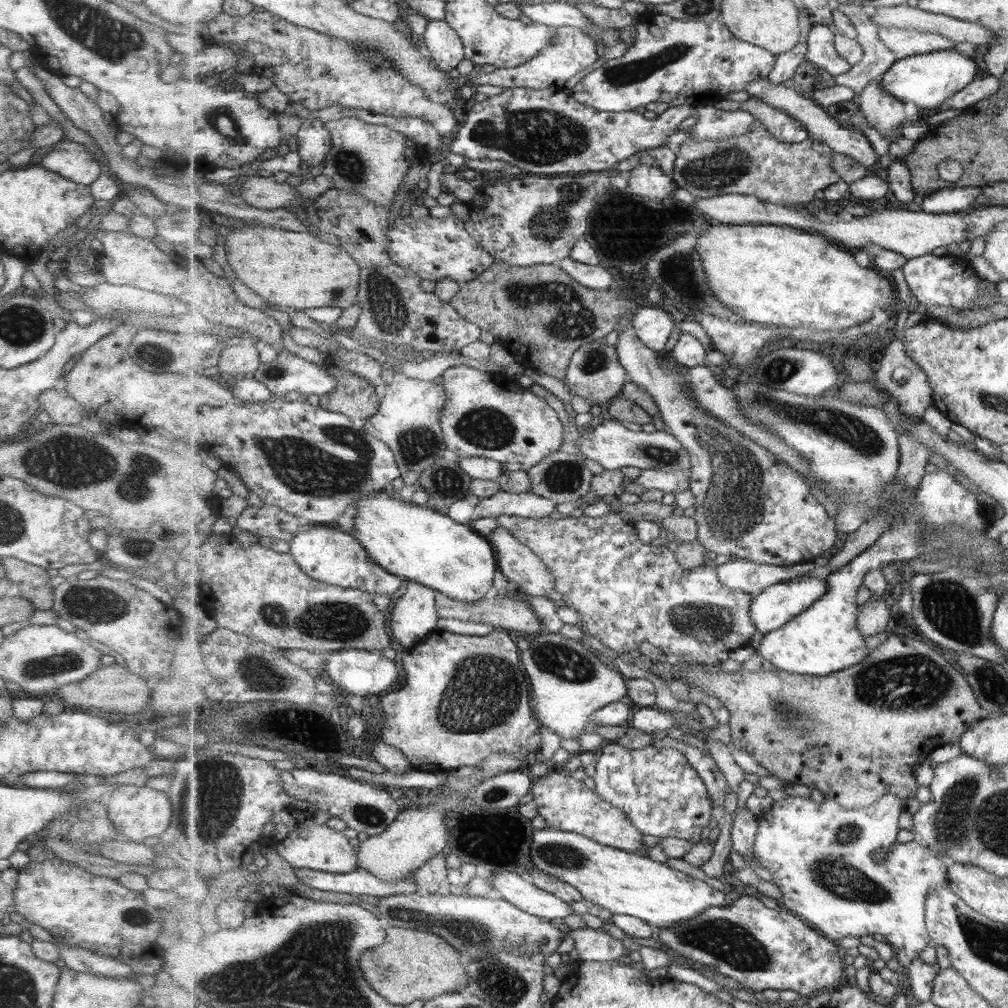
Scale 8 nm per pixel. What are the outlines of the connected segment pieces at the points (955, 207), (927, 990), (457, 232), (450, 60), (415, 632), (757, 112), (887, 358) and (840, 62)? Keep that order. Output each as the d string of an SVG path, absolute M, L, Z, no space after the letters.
M972 186L944 188L927 194L921 206L925 212L933 214L957 213L974 204L983 191Z
M920 957L906 966L910 992L918 1002L932 1000L934 993L934 982L940 972L939 965L929 964Z
M453 213L442 219L428 215L418 221L411 218L407 221L398 215L388 237L388 253L392 259L425 281L455 280L462 285L475 280L495 262L494 256L466 229L466 222Z
M446 20L428 21L425 33L419 40L427 46L436 66L442 71L457 69L465 60L462 38Z
M408 581L407 589L394 604L390 614L392 638L404 648L412 647L438 628L436 605L438 590Z
M750 96L743 104L743 109L753 113L753 116L761 120L768 131L777 137L777 140L791 144L810 140L811 133L805 128L805 125L789 113L781 112L781 109L771 106L757 97Z
M900 336L886 348L881 365L876 372L879 384L883 385L885 390L900 402L900 410L905 414L905 418L911 422L923 420L922 416L925 414L925 410L932 406L933 389L926 372L913 361L913 358L907 357L905 345L903 345Z
M813 24L806 34L808 51L806 59L824 68L832 76L843 76L852 70L845 57L836 49L835 29L833 26Z

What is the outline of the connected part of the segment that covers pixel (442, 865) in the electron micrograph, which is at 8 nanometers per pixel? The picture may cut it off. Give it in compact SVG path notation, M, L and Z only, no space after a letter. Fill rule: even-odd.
M439 853L417 872L414 872L412 878L420 886L422 893L447 894L453 885L449 880L449 873L447 873L449 869L445 856L443 853Z

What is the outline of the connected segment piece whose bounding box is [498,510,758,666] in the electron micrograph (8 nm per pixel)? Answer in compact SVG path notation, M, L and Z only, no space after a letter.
M610 510L608 513L595 518L583 514L577 518L566 516L563 519L550 517L538 519L503 515L498 518L498 523L501 527L510 530L513 536L516 536L523 544L526 544L535 554L538 554L543 559L543 563L551 569L554 580L556 580L554 582L554 590L562 594L563 600L561 603L578 612L582 619L581 630L583 630L585 634L592 635L603 645L618 654L633 652L633 650L639 648L641 642L647 641L657 647L664 655L675 654L676 656L680 656L684 658L685 663L691 666L720 664L722 661L719 660L719 652L736 651L737 649L743 648L745 645L749 645L749 640L751 640L753 634L758 631L751 615L751 606L754 599L752 594L729 588L727 585L723 584L717 572L718 566L701 566L693 570L683 569L678 562L676 552L666 547L665 542L658 546L644 544L640 539L635 524L633 525L626 522L625 518L622 518L622 514L618 511Z

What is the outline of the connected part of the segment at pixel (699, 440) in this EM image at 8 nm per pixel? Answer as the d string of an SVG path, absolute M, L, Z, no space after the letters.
M628 313L621 318L617 331L619 336L615 346L619 353L619 363L627 369L629 380L635 381L654 396L664 424L693 456L690 488L697 497L694 517L698 520L699 542L714 553L783 567L814 562L823 552L833 553L839 534L835 528L835 520L827 514L825 506L811 494L811 487L805 477L779 460L764 446L725 425L725 422L713 417L709 410L701 408L690 392L688 380L684 378L686 368L682 366L680 370L670 370L663 367L661 355L638 338Z

